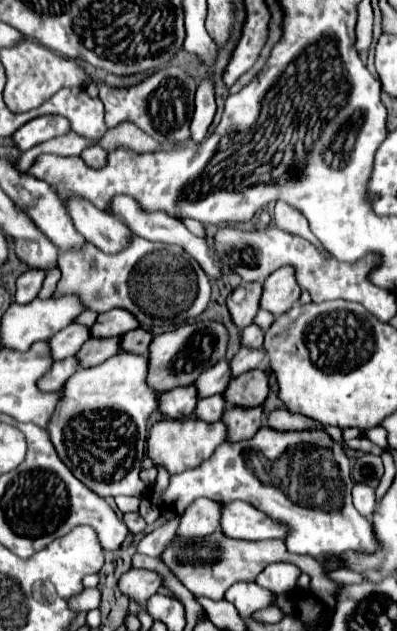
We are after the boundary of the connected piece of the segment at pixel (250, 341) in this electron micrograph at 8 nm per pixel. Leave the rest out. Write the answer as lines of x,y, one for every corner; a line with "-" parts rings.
249,325
245,327
245,331
241,331
241,347
261,349
261,337
263,337
263,331
257,325

